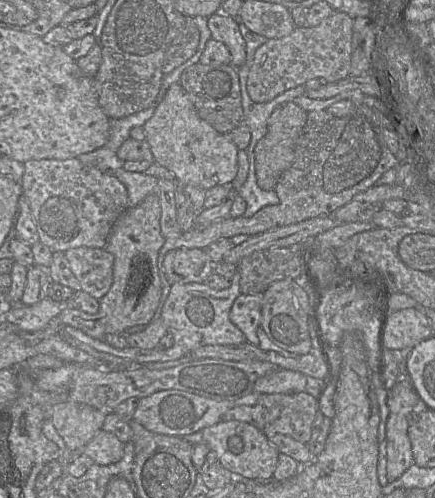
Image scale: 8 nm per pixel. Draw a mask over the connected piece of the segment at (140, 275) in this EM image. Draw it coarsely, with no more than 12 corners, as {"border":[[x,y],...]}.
{"border":[[156,193],[128,207],[105,249],[113,283],[97,314],[69,308],[29,344],[65,326],[98,340],[161,317],[171,285]]}

